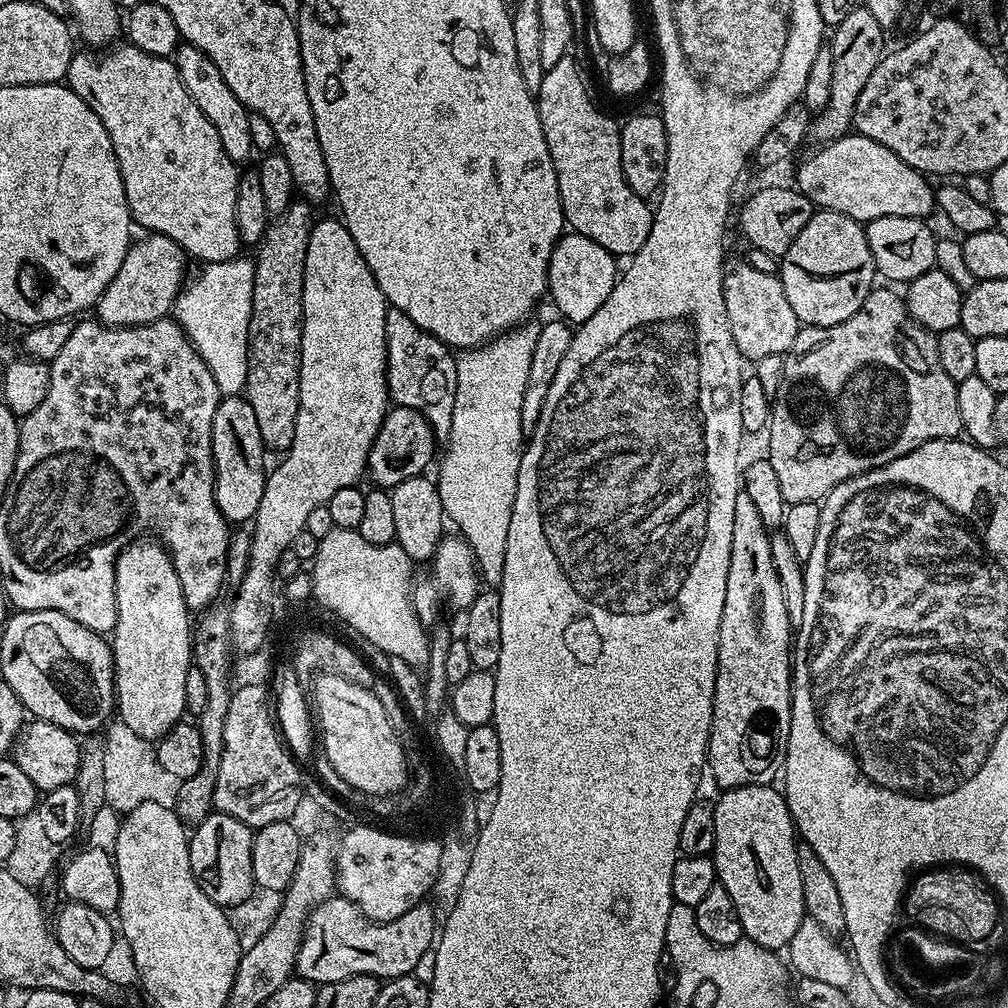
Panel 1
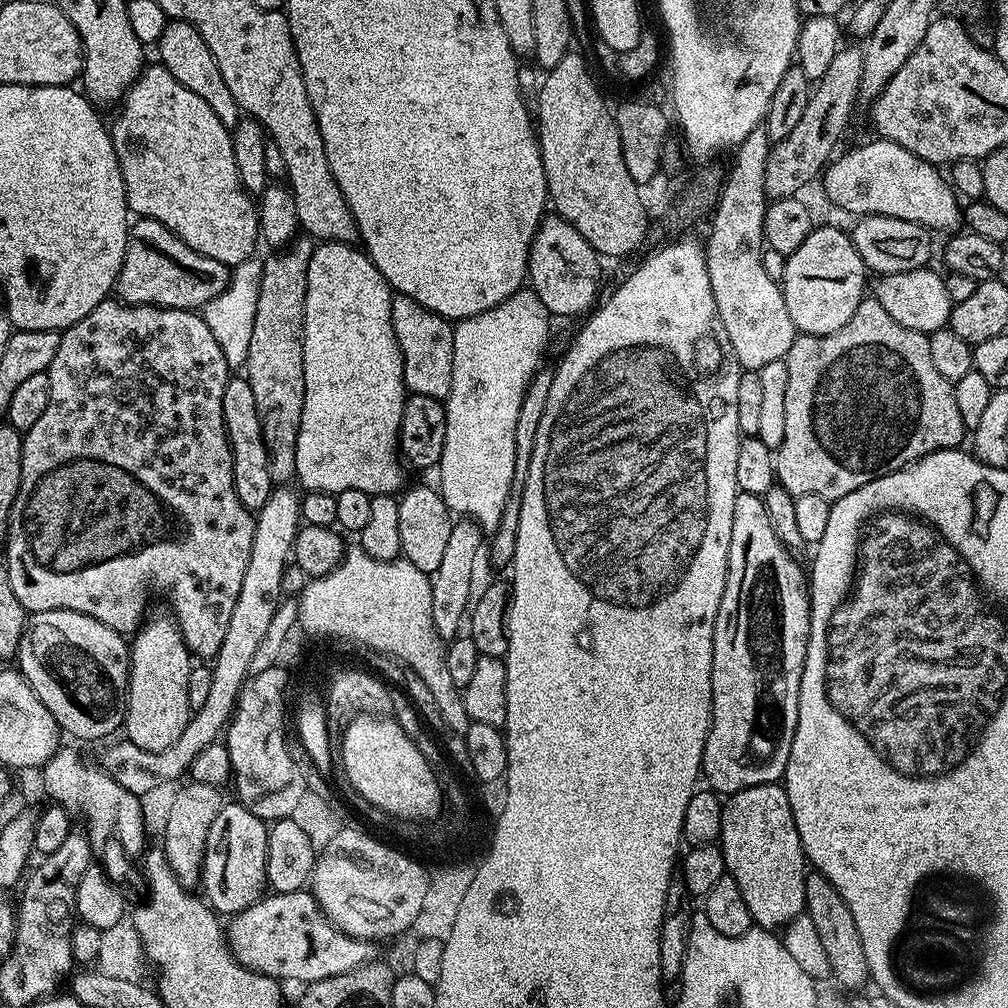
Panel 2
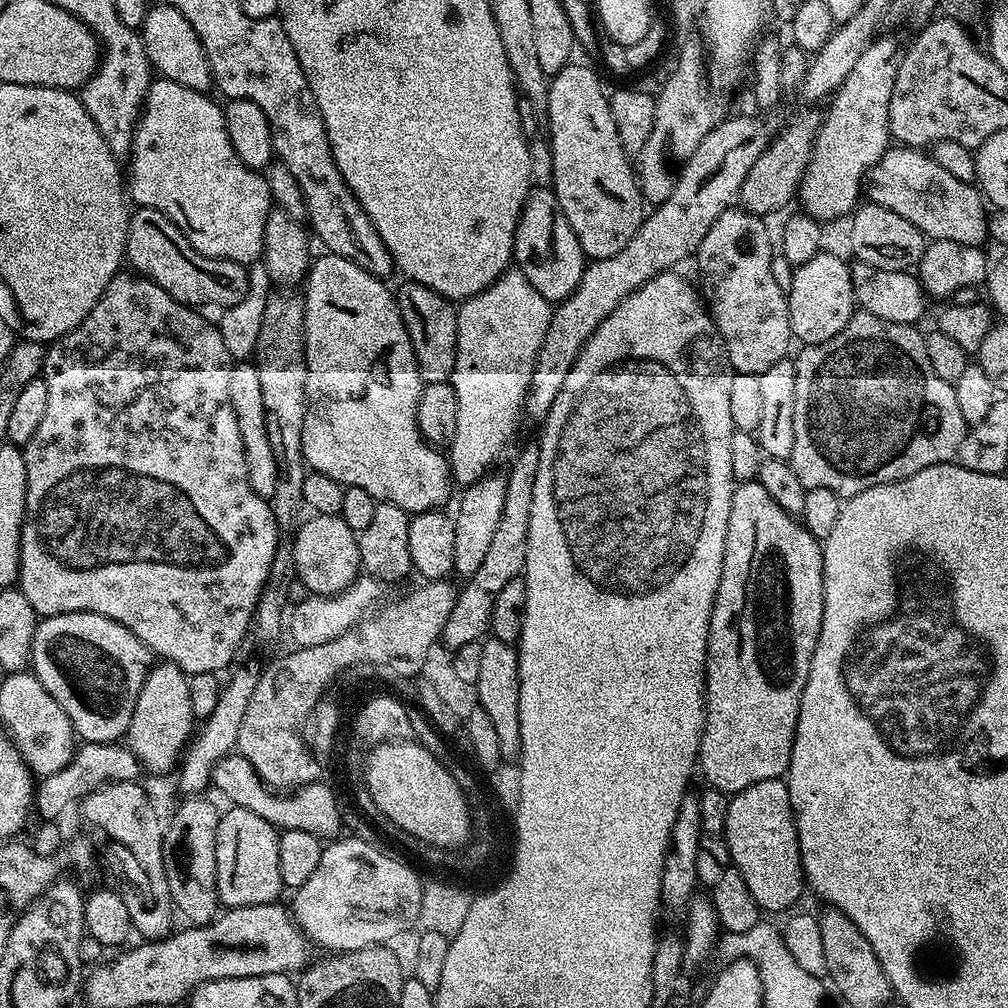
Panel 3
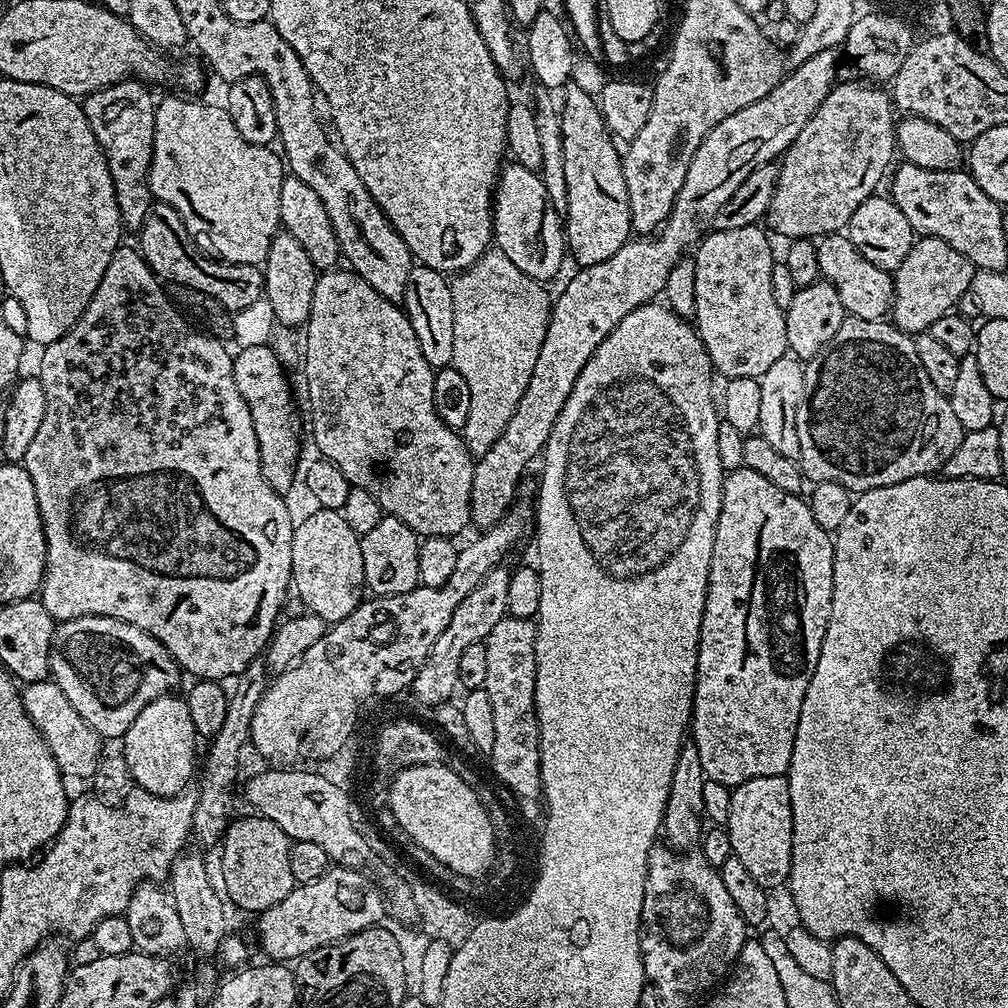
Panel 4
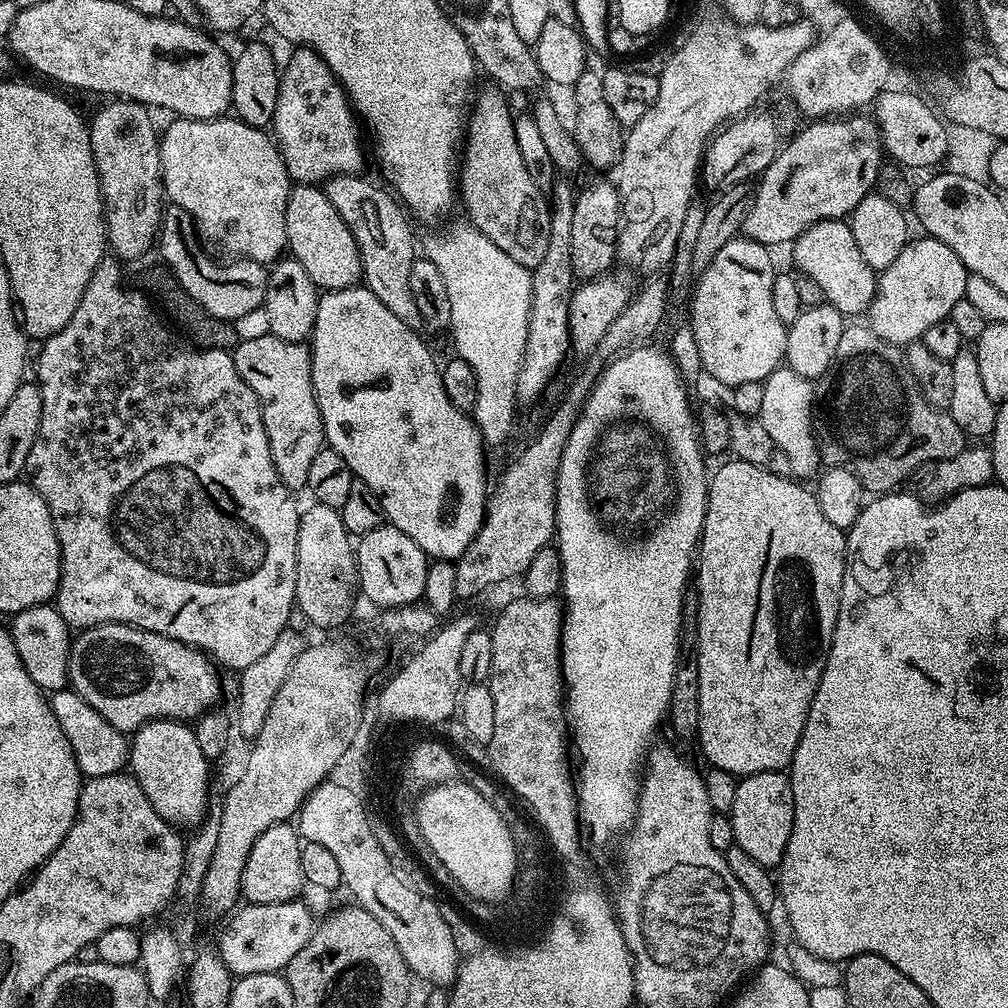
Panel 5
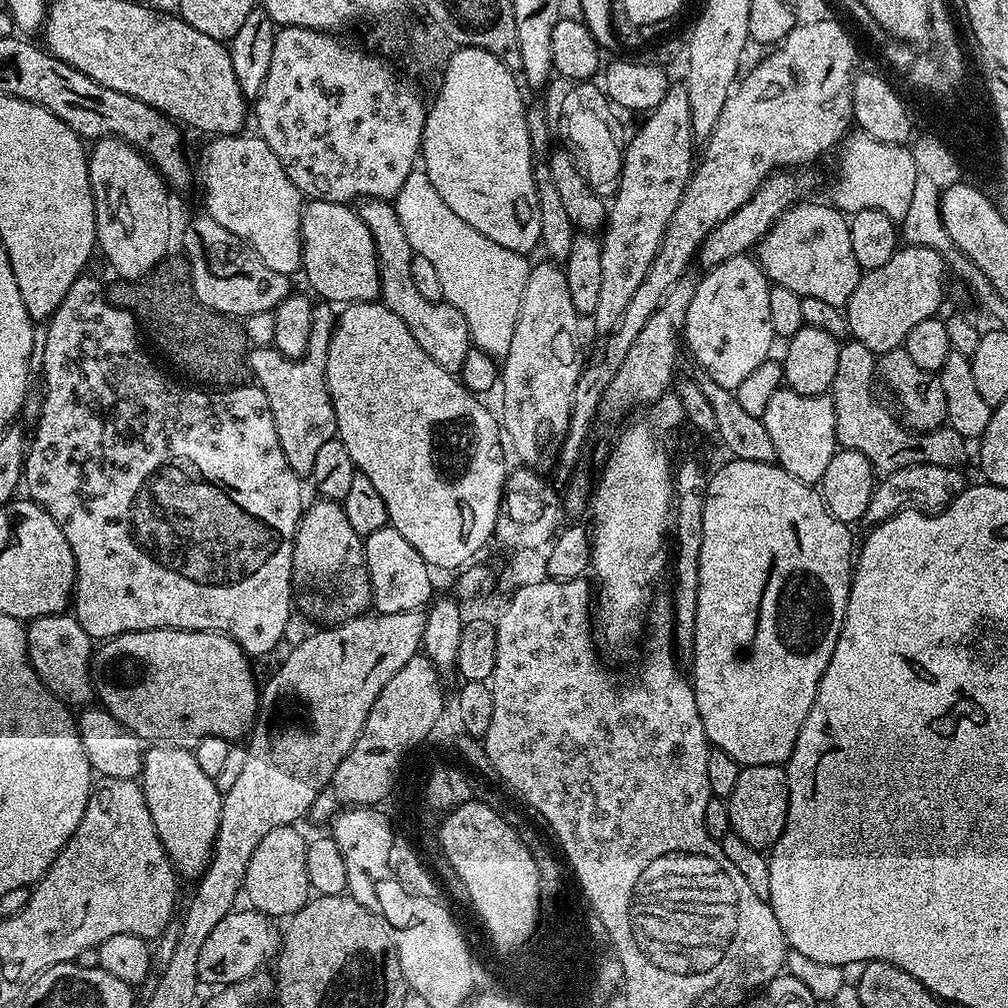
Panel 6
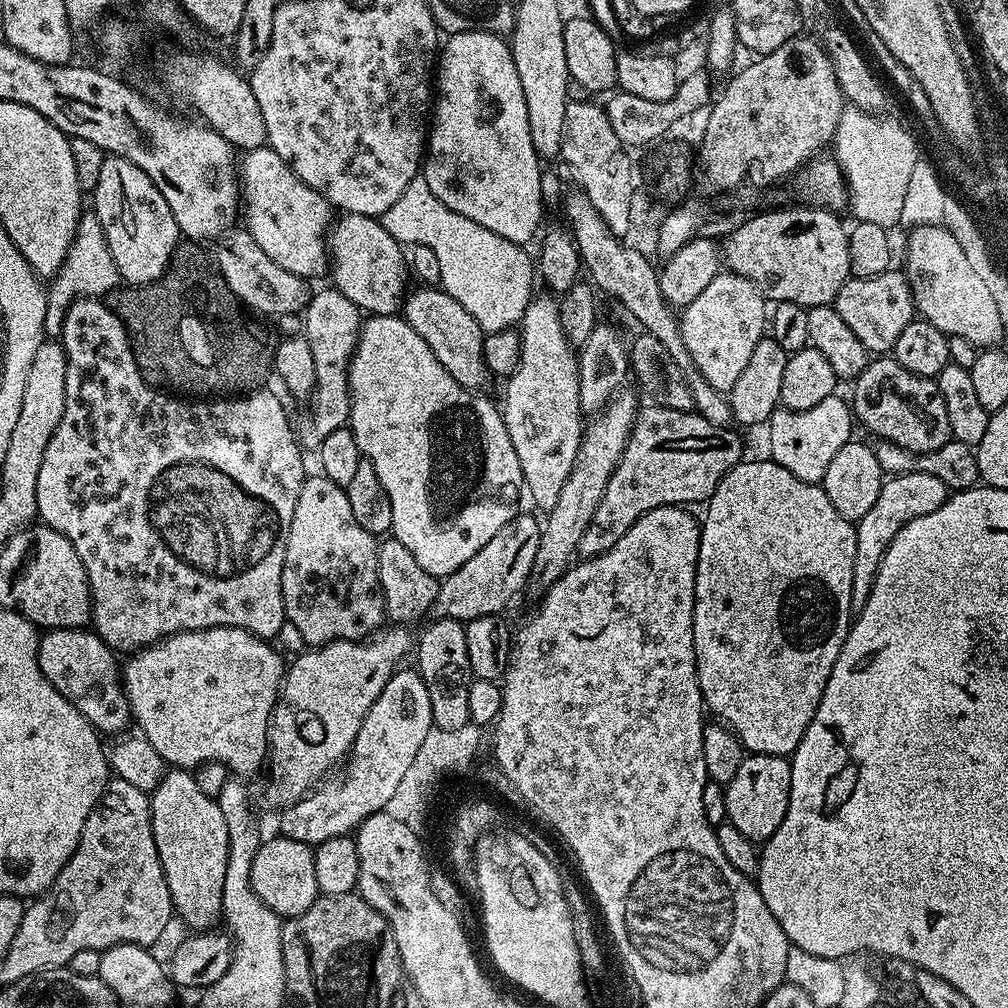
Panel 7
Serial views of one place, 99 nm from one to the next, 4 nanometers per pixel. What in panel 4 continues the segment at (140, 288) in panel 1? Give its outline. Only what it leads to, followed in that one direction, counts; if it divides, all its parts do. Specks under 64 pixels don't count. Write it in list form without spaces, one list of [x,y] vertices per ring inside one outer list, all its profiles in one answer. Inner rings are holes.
[[[153,203],[146,214],[144,224],[138,229],[138,236],[140,236],[140,244],[138,243],[140,255],[161,281],[173,280],[171,282],[173,285],[192,288],[195,292],[206,294],[232,314],[246,310],[246,306],[251,306],[263,297],[264,274],[257,265],[225,264],[219,258],[205,256],[192,243],[182,218],[178,218],[178,210],[174,210],[168,204]]]

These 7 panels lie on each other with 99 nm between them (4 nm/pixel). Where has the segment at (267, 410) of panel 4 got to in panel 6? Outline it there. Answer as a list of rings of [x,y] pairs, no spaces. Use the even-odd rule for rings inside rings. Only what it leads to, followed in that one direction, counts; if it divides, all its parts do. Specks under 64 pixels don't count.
[[[327,302],[313,307],[310,342],[306,354],[299,360],[286,362],[275,346],[257,347],[250,356],[250,372],[252,368],[255,383],[266,394],[266,402],[270,402],[270,414],[274,414],[274,430],[278,430],[282,454],[286,462],[290,462],[290,470],[301,478],[311,477],[318,449],[336,436],[336,415],[326,378],[326,358],[338,319],[332,310],[333,305]]]

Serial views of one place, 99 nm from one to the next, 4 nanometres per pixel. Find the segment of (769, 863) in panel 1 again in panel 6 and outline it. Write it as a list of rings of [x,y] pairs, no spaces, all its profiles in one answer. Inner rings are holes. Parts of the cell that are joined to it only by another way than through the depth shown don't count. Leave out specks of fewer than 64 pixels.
[[[779,764],[741,767],[734,794],[727,796],[730,810],[730,829],[742,838],[742,842],[761,850],[771,849],[784,832],[790,802],[788,773]]]

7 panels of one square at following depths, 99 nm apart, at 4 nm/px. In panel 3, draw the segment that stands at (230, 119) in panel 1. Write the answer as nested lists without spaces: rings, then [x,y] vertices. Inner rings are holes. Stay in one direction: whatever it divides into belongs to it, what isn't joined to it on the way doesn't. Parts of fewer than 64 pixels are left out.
[[[167,2],[153,3],[139,33],[146,46],[146,58],[163,79],[173,80],[190,90],[202,93],[207,93],[208,87],[210,89],[213,87],[214,81],[210,62],[206,58],[206,50],[198,34],[194,34],[194,26],[190,26],[190,22],[186,22],[186,18],[182,18],[182,14],[174,10],[174,6],[170,6]]]

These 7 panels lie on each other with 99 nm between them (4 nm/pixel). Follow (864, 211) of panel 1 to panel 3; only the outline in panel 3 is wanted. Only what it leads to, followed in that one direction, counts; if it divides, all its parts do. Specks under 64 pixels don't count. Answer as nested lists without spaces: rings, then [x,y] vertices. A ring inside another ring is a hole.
[[[892,146],[885,152],[880,161],[866,174],[866,196],[871,203],[894,210],[902,214],[919,232],[923,232],[929,241],[953,240],[966,246],[981,247],[989,239],[988,216],[984,212],[986,200],[972,184],[954,178],[938,162],[934,162],[927,151],[907,146]]]

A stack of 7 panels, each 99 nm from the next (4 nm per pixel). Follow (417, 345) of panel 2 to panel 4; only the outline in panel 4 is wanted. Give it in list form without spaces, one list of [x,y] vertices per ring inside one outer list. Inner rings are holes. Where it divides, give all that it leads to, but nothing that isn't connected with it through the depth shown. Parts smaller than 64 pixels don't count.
[[[417,263],[406,278],[406,290],[402,301],[404,313],[422,346],[422,358],[434,370],[447,368],[454,358],[454,298],[449,277],[430,266]]]

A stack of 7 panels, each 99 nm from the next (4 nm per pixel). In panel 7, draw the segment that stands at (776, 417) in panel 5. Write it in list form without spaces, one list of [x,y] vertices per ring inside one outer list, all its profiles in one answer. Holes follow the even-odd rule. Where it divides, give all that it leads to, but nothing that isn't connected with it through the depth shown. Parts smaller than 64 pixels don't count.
[[[840,394],[822,398],[822,402],[818,402],[818,406],[810,406],[810,410],[790,410],[783,406],[777,407],[766,425],[768,448],[772,451],[769,452],[770,458],[778,466],[790,470],[790,474],[794,478],[798,478],[802,482],[820,484],[826,474],[826,466],[830,462],[830,458],[834,458],[834,454],[838,454],[838,450],[842,450],[842,446],[846,446],[848,441],[853,439],[852,424],[854,428],[854,417],[849,401],[845,397],[843,400]]]

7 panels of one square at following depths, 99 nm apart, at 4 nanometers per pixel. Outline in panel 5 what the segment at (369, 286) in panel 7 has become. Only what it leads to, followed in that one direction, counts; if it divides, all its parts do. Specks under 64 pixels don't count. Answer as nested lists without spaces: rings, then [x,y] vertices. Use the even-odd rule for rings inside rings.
[[[293,185],[286,204],[286,234],[291,257],[302,263],[317,289],[346,289],[355,287],[361,281],[363,272],[357,243],[321,187]]]

